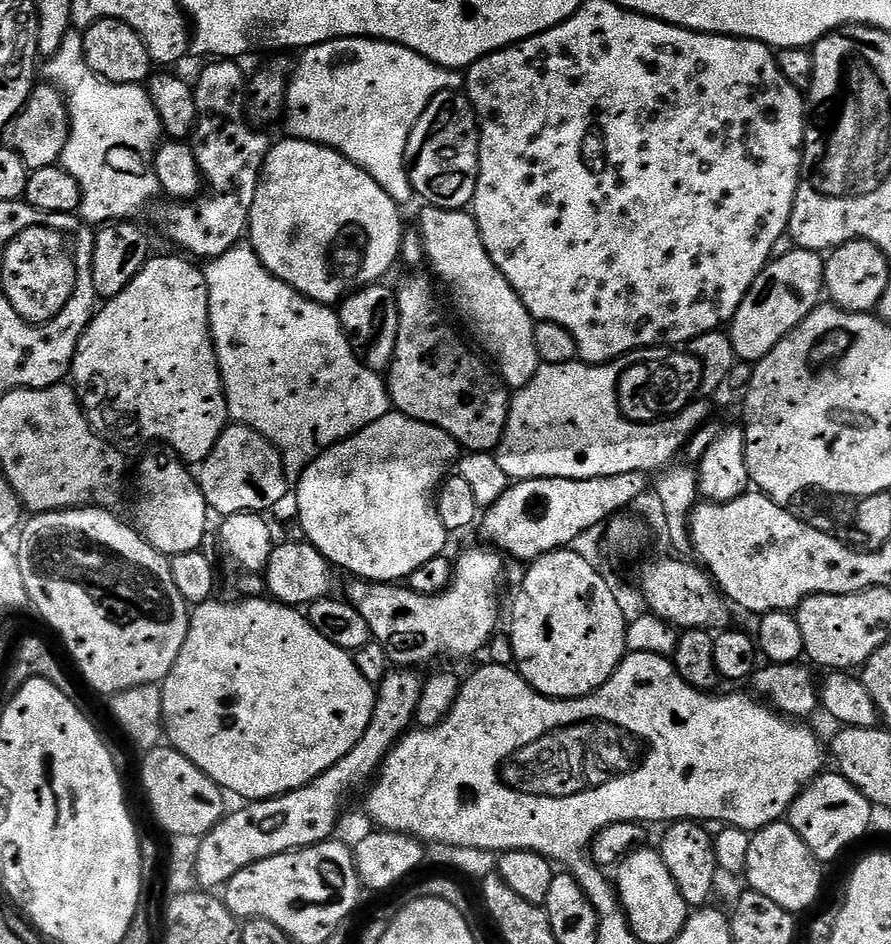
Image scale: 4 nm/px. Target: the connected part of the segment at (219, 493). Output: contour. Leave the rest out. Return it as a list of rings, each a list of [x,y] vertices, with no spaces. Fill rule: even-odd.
[[[235,422],[229,423],[224,433],[218,438],[212,453],[205,458],[204,463],[198,468],[200,488],[204,491],[209,509],[215,515],[217,512],[217,517],[220,518],[233,516],[239,512],[267,513],[267,508],[274,507],[287,492],[289,495],[290,484],[284,481],[284,476],[286,477],[284,458],[278,449],[262,434],[258,434],[252,428],[247,428],[245,424]]]

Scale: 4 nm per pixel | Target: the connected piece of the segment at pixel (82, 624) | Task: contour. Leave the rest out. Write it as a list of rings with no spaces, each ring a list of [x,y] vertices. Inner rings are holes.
[[[89,506],[87,508],[64,508],[60,512],[41,512],[33,515],[19,529],[20,544],[16,548],[18,566],[22,570],[22,582],[26,582],[26,594],[31,607],[40,611],[40,616],[60,635],[62,643],[68,647],[74,663],[80,667],[84,680],[96,692],[101,692],[105,698],[111,698],[117,692],[125,692],[134,686],[147,684],[159,685],[170,674],[188,633],[188,617],[190,606],[178,594],[178,586],[174,586],[174,578],[170,575],[169,557],[163,556],[154,546],[150,546],[136,531],[131,523],[123,524],[118,517],[104,506]]]

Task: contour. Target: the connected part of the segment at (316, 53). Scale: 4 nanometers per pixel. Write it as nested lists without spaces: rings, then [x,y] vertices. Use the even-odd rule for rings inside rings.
[[[341,36],[338,40],[303,49],[301,56],[304,57],[298,60],[298,67],[288,84],[286,121],[292,131],[289,133],[297,140],[309,140],[340,152],[347,160],[366,170],[366,174],[370,174],[370,178],[374,178],[374,182],[378,182],[396,204],[407,206],[411,200],[415,201],[417,194],[408,177],[410,134],[428,103],[439,92],[463,89],[465,77],[451,68],[439,68],[422,54],[400,44],[366,36]]]

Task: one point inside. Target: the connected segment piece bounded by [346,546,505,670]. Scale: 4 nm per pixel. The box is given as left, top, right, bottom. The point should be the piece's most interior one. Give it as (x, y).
(413, 628)

